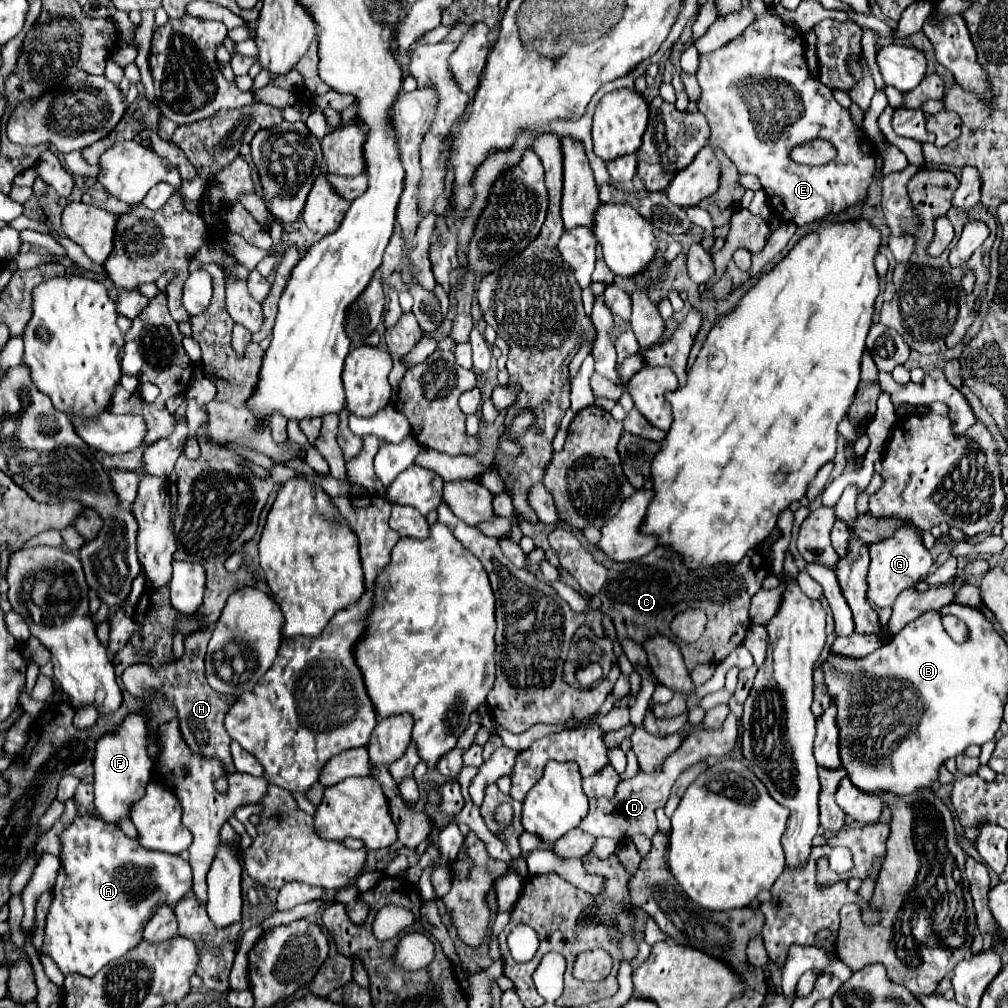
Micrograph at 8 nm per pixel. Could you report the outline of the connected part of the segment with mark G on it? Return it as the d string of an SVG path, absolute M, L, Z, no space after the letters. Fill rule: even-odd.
M905 523L893 537L869 545L869 553L871 565L867 573L867 599L877 607L891 607L897 595L909 587L915 587L919 579L927 577L933 565L933 559L921 541L921 531L913 529L909 523Z

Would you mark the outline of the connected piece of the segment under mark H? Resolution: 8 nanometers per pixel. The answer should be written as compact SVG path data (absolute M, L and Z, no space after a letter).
M209 623L207 627L201 627L201 629L193 631L185 639L185 655L177 663L165 663L157 669L147 665L147 663L137 663L137 665L125 669L123 683L125 683L125 687L131 695L141 697L145 701L151 699L151 693L147 689L159 689L165 695L165 699L173 707L177 707L181 733L183 733L183 739L187 741L187 745L195 753L201 753L205 757L215 757L215 759L223 761L225 767L229 769L229 775L231 775L231 773L235 773L231 751L229 751L231 737L227 735L227 731L223 727L223 717L225 717L225 707L233 705L235 697L225 697L225 695L213 691L209 687L207 679L205 679L205 665L203 665L207 643L209 643L213 627L215 627L215 623Z

